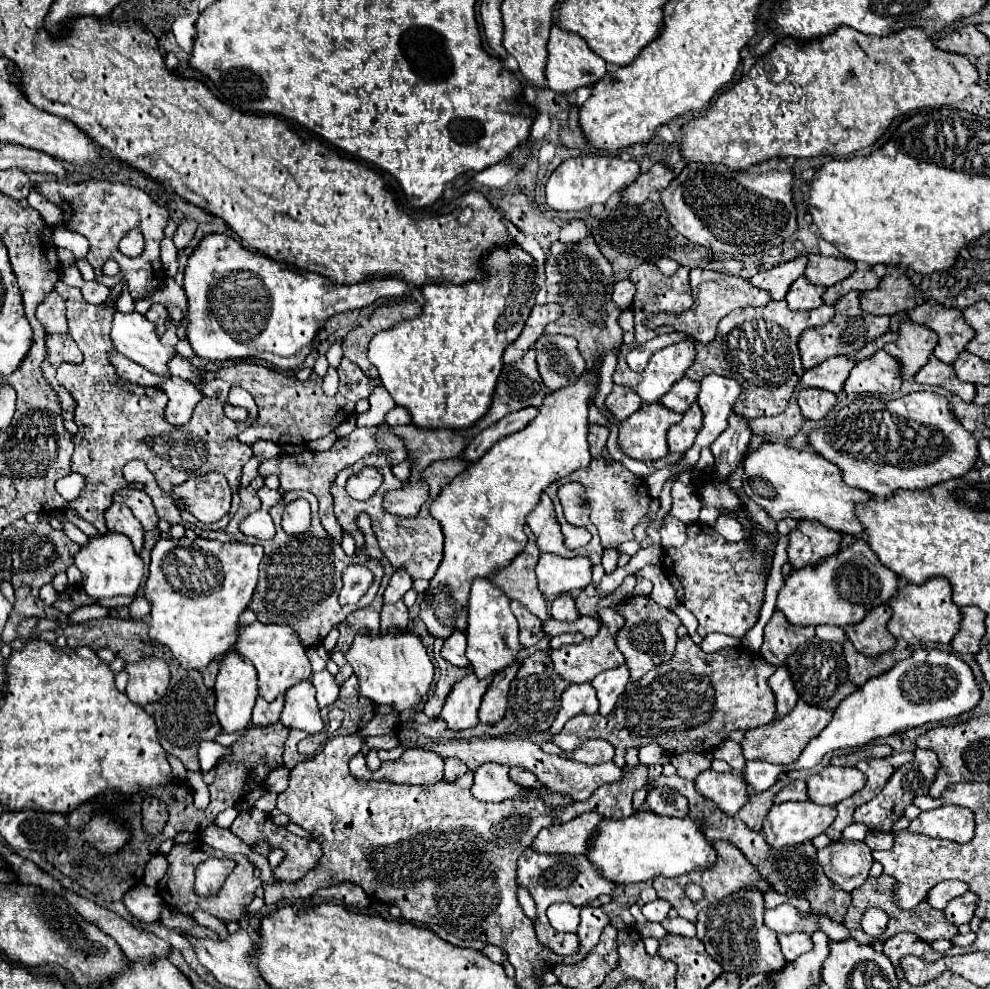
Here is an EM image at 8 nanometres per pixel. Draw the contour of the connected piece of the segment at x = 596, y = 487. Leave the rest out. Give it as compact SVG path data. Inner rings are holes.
M591 424L589 426L589 450L591 450L591 466L587 470L577 470L577 472L571 472L567 478L563 480L557 480L553 484L549 484L545 488L545 492L549 494L549 498L553 500L555 504L555 512L557 512L557 518L559 522L563 522L563 508L561 508L561 502L557 498L557 488L563 484L563 482L569 482L569 480L577 480L585 486L587 490L587 498L591 502L591 522L597 526L599 530L599 536L601 536L601 542L603 546L607 548L615 548L627 540L635 540L633 536L633 528L647 516L647 510L649 510L649 502L653 500L649 496L649 490L645 486L645 480L635 476L633 472L629 472L621 462L609 462L603 458L603 448L607 444L607 438L609 438L609 428L607 426L599 426L599 424ZM621 512L621 520L615 518L615 514Z

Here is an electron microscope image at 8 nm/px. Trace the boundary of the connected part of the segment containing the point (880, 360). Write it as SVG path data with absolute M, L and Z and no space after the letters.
M877 350L873 356L861 360L853 368L843 390L847 394L861 394L861 392L891 394L899 390L901 384L903 384L903 374L899 360L887 354L885 350Z

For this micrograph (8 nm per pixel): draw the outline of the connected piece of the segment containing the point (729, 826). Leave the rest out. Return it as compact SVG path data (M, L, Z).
M659 776L657 780L647 784L647 790L655 790L657 786L667 786L667 788L675 788L679 790L683 796L687 796L689 800L689 814L691 818L703 820L705 822L705 832L709 840L725 840L733 846L737 846L745 858L759 870L759 874L763 874L763 878L779 892L785 894L789 898L807 898L811 904L811 910L815 914L827 916L833 922L843 922L843 916L851 904L851 896L847 892L843 892L833 880L829 880L821 868L821 864L817 862L817 848L811 842L803 842L797 846L787 846L787 848L773 848L763 840L763 834L747 828L745 822L741 822L735 816L727 816L715 802L711 802L709 798L705 798L703 794L697 792L695 782L693 780L685 780L681 776Z

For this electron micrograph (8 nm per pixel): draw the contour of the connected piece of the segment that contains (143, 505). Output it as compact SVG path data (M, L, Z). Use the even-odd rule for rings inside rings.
M121 488L113 494L113 502L127 502L127 500L129 500L131 512L143 524L143 528L155 530L159 518L157 518L157 512L155 512L151 498L143 490L135 490L135 488Z

